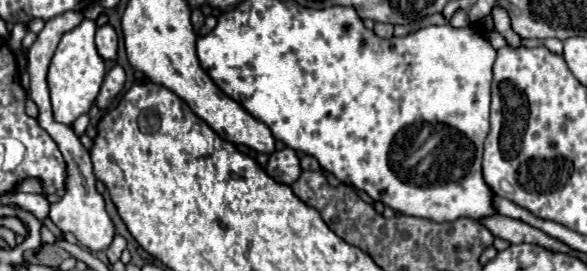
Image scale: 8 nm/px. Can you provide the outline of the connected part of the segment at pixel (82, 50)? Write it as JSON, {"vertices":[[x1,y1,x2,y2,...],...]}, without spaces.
{"vertices":[[84,19,76,29,64,33,52,57,52,63,48,69,48,87,50,87,54,119,60,123,72,125,76,117,80,117,82,113,88,113,90,105,94,103,100,91,102,79,106,75,104,59,96,51,94,31,96,31,96,23,90,19]]}

